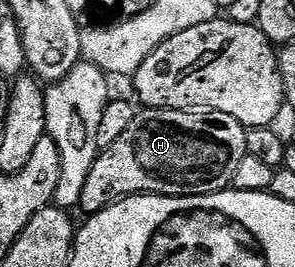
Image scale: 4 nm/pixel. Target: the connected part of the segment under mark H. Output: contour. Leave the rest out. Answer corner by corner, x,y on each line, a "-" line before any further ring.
148,109
136,112
133,123
129,123
127,128
121,135
121,139
117,139
117,143
113,143
113,147
102,150
99,158
93,163
93,171
89,171
89,179
85,179
85,191
81,191
81,199
78,203
80,210
84,209
84,214
99,213
113,205
117,201
122,201
125,197
134,195
154,195
156,197
204,197
210,193
222,193
223,190
232,188
235,176
237,175
237,166
240,165
241,159
247,157
247,130
243,128
241,123
237,123
237,119
233,119
233,115
225,115
221,111
192,111
190,109

